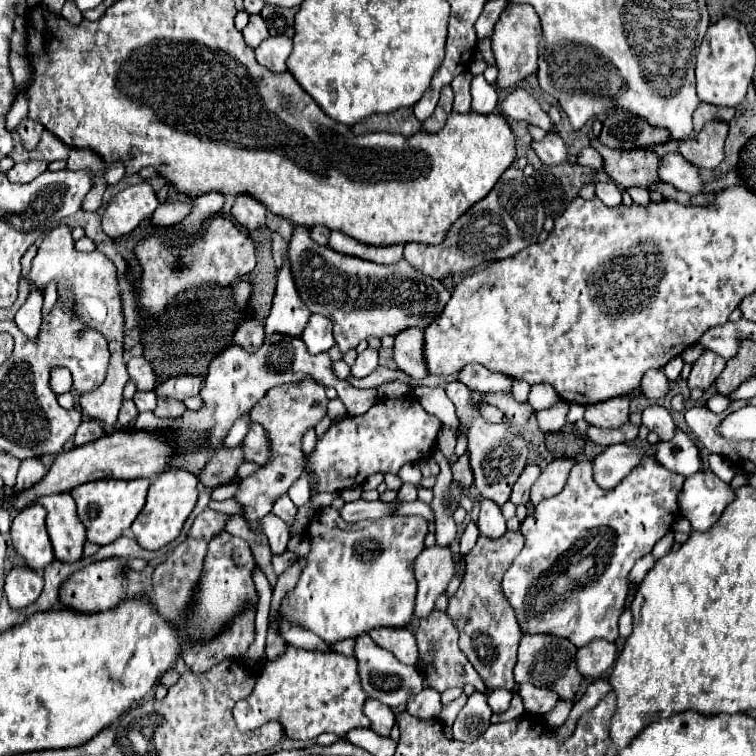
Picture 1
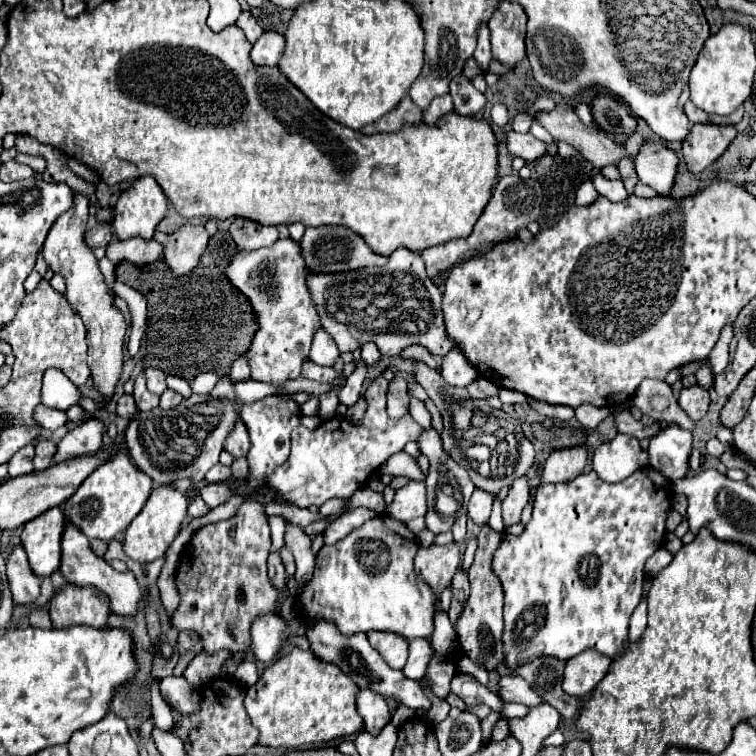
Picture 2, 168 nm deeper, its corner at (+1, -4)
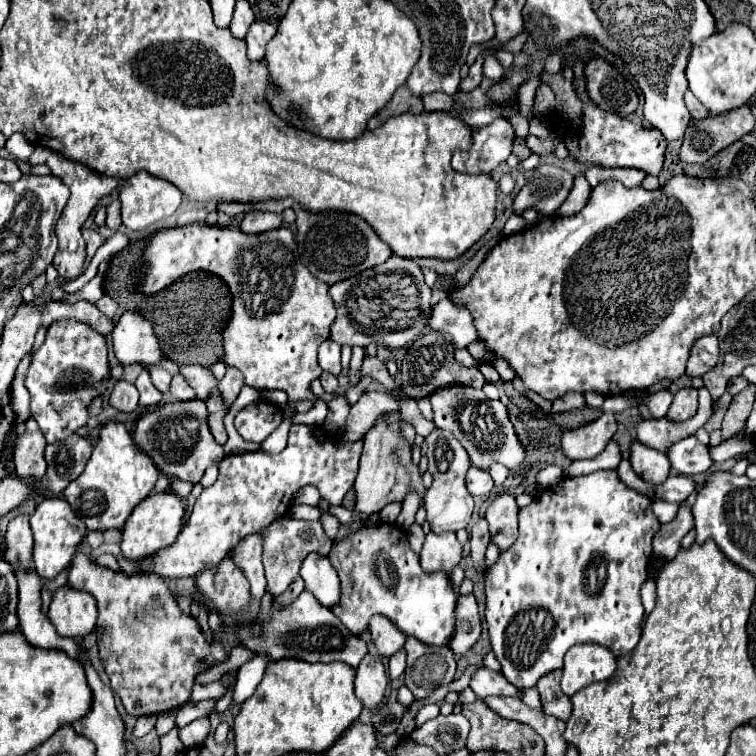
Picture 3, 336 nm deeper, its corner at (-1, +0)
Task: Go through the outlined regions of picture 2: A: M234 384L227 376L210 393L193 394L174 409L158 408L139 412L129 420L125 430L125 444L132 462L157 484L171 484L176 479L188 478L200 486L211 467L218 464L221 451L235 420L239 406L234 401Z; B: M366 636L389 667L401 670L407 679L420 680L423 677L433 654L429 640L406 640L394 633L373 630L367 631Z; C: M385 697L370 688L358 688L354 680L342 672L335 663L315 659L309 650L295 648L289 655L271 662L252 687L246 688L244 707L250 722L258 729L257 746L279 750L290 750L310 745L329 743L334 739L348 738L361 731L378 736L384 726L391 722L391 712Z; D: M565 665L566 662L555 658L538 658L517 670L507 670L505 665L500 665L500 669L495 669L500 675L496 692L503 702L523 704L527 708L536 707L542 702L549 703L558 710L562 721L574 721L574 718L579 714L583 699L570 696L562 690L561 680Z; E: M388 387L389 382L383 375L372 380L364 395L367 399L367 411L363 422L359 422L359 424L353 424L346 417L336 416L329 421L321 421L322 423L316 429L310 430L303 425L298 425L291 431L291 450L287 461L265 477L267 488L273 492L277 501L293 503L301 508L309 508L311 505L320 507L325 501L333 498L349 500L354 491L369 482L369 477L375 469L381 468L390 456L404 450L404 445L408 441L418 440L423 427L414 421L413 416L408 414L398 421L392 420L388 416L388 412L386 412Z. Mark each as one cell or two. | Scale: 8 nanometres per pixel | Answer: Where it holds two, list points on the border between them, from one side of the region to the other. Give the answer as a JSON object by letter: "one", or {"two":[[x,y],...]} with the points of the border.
{"A":"one","B":{"two":[[408,640],[408,654],[401,670]]},"C":{"two":[[359,688],[355,696],[355,707],[362,719],[363,730]]},"D":{"two":[[500,677],[505,674],[521,676],[543,701]]},"E":"one"}

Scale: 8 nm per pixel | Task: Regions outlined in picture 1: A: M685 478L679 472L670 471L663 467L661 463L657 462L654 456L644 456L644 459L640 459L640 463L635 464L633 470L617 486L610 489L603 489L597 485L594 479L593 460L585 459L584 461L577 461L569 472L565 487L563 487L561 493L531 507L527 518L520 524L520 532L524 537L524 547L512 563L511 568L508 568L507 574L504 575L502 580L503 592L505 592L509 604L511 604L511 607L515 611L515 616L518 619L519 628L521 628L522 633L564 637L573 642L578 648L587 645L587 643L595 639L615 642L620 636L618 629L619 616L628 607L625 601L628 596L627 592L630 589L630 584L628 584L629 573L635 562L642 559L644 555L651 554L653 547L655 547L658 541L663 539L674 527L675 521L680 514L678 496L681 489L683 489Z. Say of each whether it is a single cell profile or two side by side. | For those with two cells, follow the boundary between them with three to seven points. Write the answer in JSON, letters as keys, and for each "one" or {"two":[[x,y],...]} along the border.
{"A":"one"}

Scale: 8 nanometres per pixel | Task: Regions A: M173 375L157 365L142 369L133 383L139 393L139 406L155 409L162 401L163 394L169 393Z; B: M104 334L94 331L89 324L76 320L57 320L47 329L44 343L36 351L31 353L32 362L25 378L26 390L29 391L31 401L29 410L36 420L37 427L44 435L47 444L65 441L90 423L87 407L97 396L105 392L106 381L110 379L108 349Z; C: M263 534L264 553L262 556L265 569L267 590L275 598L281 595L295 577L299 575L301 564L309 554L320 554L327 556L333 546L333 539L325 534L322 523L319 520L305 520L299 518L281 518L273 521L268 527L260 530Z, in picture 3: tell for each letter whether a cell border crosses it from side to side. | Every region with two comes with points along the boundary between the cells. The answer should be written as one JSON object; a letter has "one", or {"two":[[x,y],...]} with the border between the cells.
{"A":{"two":[[147,369],[151,382],[162,394]]},"B":"one","C":"one"}

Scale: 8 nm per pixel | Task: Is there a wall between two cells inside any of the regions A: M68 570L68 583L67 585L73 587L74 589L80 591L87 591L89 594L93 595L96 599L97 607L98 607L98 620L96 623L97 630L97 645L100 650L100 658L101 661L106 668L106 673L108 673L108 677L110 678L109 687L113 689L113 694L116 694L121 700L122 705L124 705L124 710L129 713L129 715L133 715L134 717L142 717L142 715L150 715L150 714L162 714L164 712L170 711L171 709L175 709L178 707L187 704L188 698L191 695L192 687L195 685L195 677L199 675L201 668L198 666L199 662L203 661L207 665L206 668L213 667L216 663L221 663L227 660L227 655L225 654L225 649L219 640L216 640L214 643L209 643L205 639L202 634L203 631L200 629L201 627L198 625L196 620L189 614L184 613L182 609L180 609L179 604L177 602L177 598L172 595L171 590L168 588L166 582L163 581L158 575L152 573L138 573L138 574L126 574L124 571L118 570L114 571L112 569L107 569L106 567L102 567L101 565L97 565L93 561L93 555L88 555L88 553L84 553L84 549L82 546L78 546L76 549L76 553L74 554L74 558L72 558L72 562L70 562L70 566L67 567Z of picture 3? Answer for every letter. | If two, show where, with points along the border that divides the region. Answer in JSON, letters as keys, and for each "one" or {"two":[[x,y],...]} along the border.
{"A":"one"}

